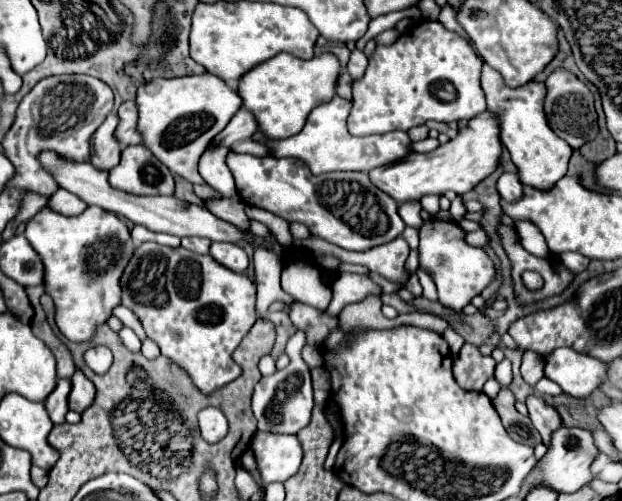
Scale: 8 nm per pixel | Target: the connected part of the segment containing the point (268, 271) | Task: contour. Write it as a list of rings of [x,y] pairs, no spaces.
[[[254,245],[254,267],[256,267],[256,285],[258,285],[258,301],[256,301],[256,313],[258,317],[268,317],[268,305],[272,301],[286,301],[292,303],[294,299],[282,291],[280,287],[280,273],[282,263],[280,257],[276,257],[266,247]]]

